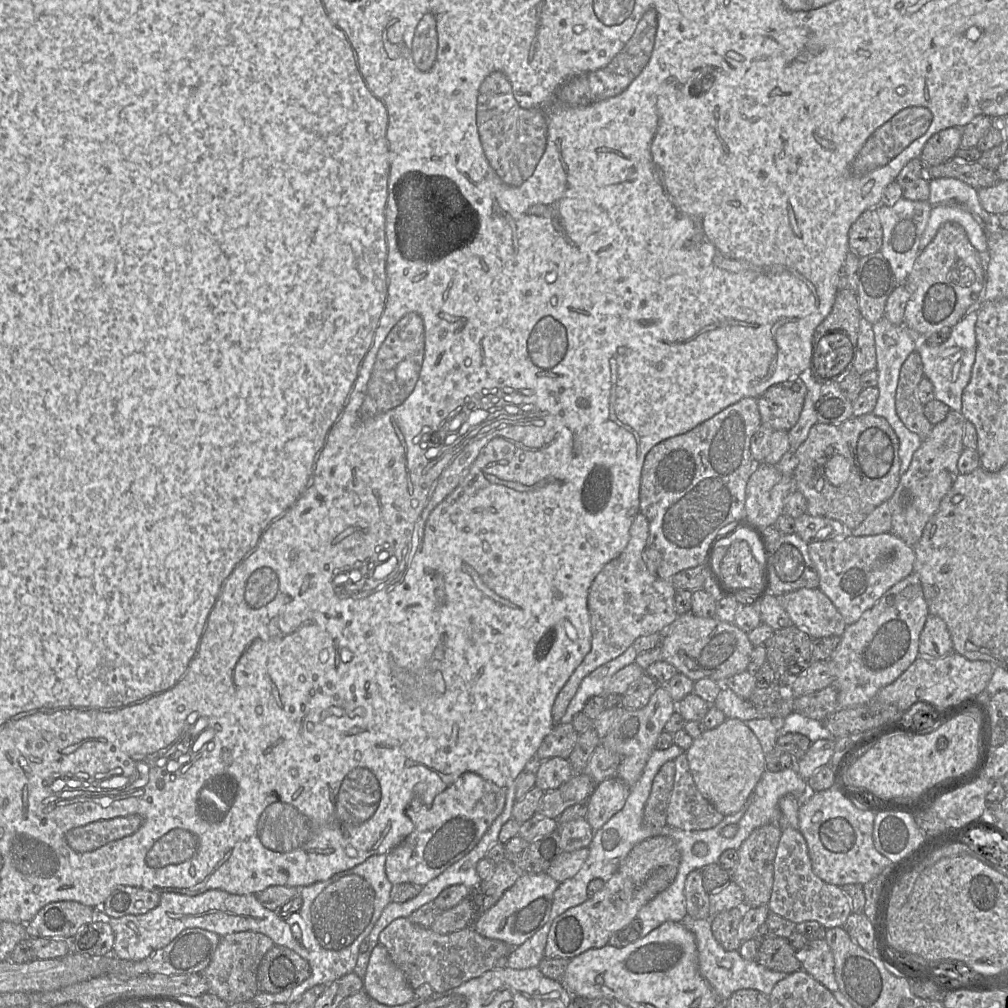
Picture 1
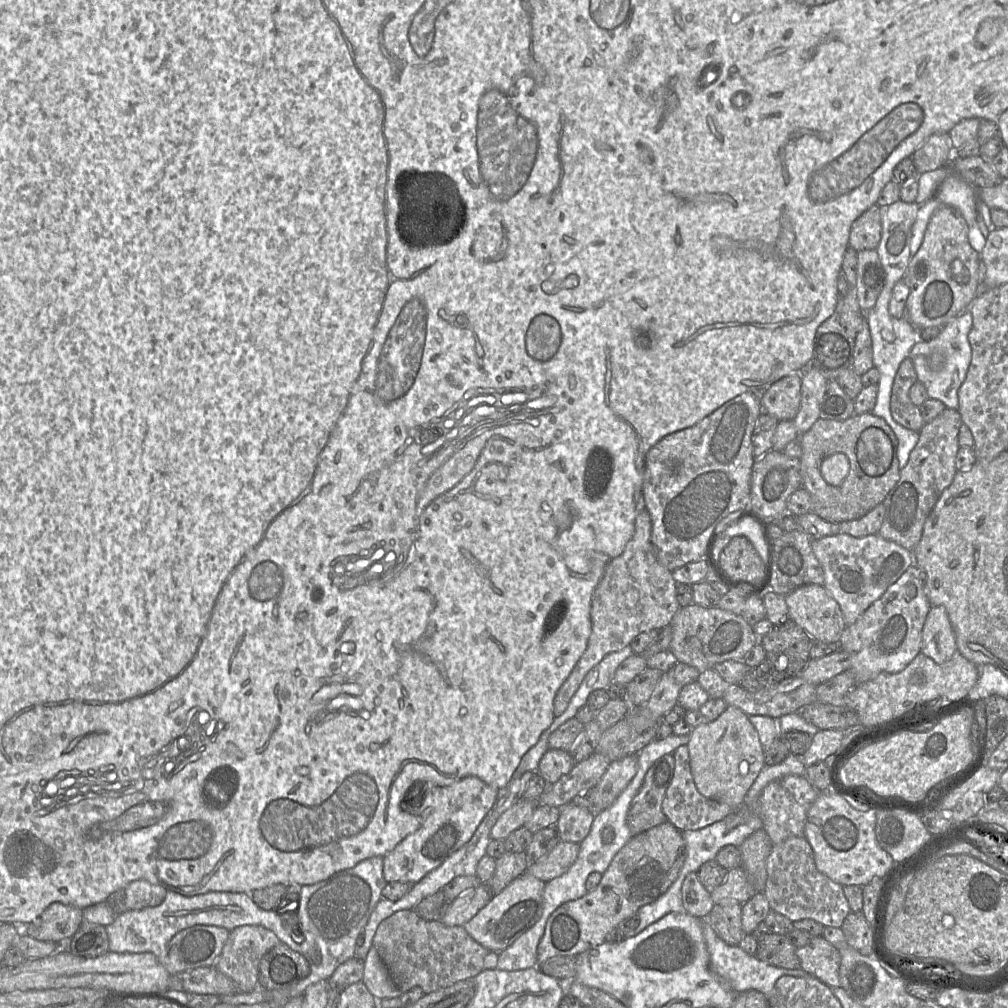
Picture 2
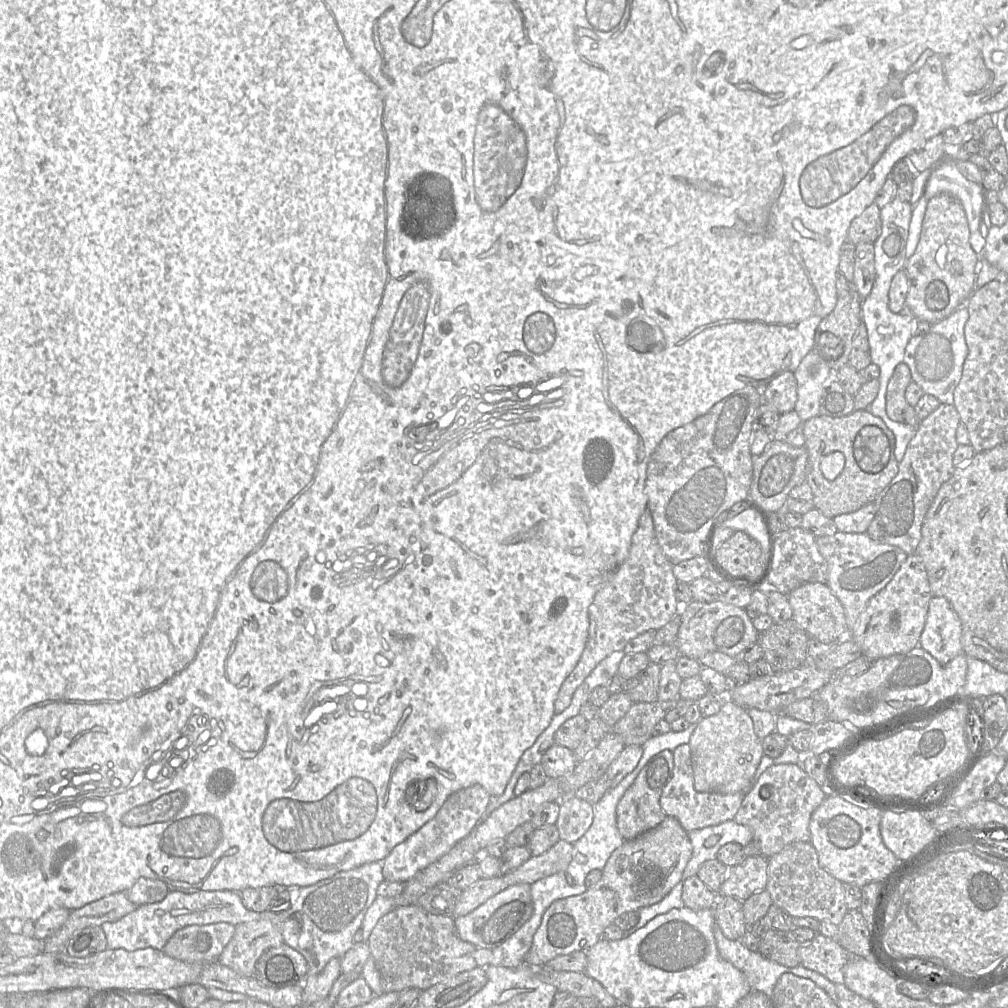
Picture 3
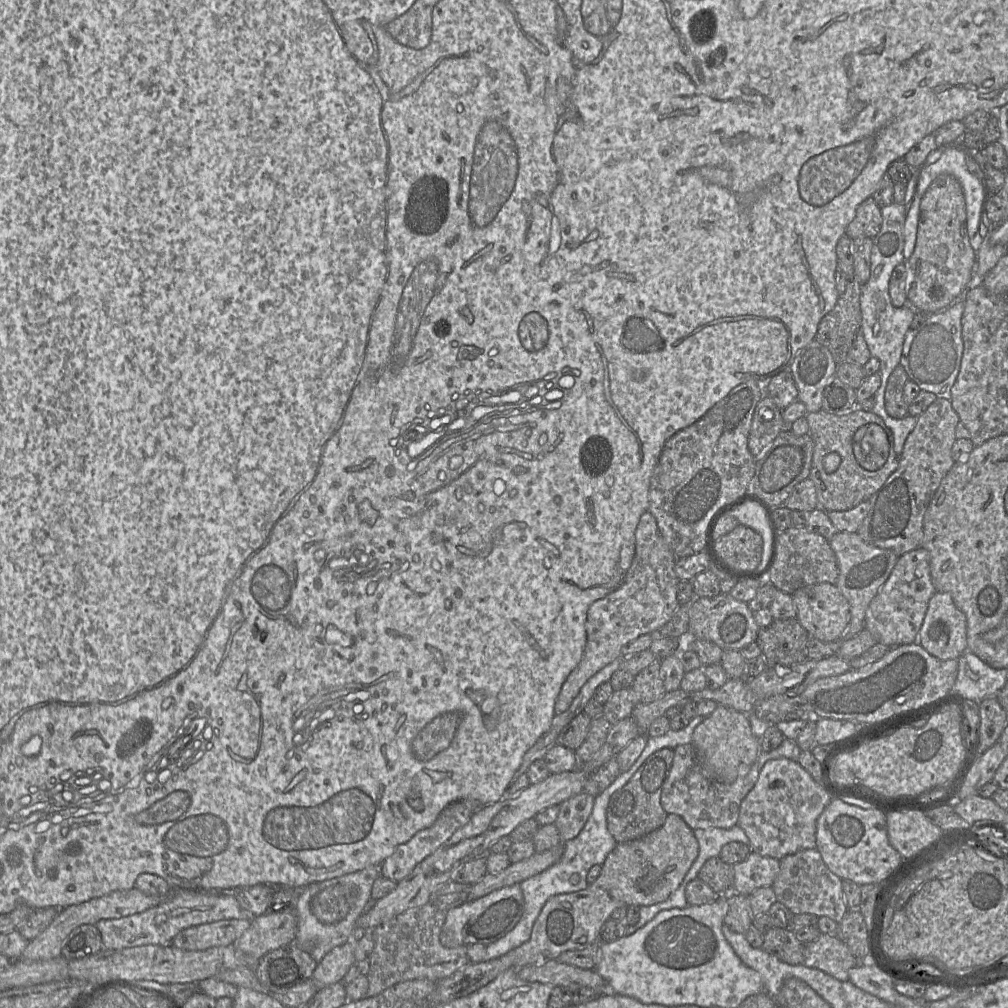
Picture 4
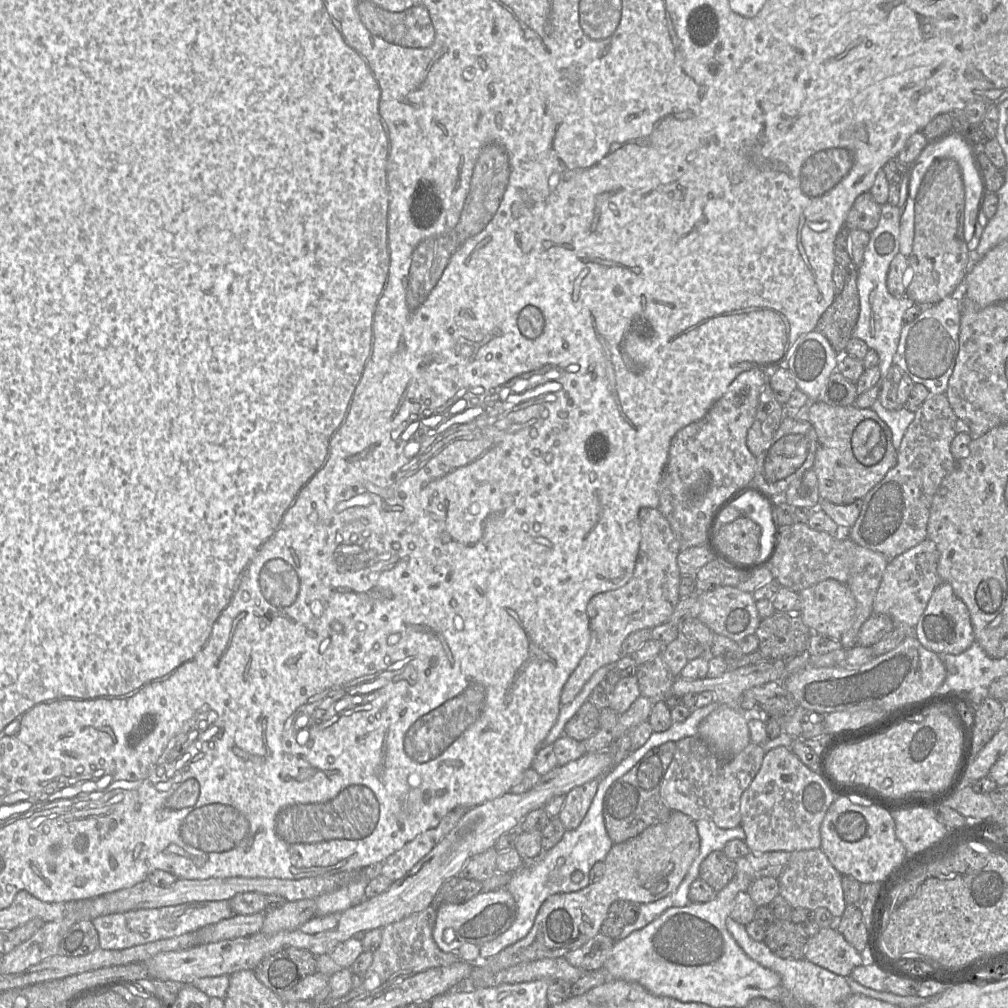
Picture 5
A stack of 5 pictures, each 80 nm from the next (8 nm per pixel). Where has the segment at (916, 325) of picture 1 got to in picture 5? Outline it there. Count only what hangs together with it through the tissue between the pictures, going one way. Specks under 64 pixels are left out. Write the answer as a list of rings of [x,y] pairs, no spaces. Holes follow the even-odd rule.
[[[950,158],[935,160],[924,175],[915,198],[914,240],[908,257],[909,279],[906,296],[916,305],[931,306],[951,296],[963,283],[971,267],[971,251],[964,239],[965,188],[959,164]]]

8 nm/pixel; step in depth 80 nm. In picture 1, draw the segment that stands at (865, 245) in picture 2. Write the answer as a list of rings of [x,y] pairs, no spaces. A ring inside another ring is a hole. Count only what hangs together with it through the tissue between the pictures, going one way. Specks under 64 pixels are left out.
[[[876,208],[863,212],[851,225],[848,234],[849,252],[859,258],[880,251],[882,227]]]

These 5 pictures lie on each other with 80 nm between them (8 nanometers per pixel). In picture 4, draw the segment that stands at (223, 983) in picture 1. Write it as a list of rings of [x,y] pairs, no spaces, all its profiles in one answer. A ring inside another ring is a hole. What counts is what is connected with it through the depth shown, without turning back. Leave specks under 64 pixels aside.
[[[288,907],[278,912],[268,911],[259,916],[252,917],[250,926],[235,940],[233,945],[249,958],[258,961],[266,953],[293,943],[296,931],[297,917],[293,907]]]

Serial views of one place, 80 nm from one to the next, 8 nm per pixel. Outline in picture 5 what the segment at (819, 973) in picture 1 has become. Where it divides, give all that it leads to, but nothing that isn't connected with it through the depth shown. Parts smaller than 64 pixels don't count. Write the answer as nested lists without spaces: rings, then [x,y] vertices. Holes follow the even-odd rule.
[[[831,926],[821,928],[817,934],[808,938],[805,959],[848,978],[855,967],[863,964],[863,952],[857,951],[834,926]]]

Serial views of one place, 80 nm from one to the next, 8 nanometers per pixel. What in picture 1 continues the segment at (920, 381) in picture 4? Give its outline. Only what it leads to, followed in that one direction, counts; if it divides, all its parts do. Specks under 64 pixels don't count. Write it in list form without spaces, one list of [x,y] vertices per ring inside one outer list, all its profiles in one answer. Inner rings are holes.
[[[976,311],[969,312],[950,329],[949,337],[943,344],[937,346],[927,345],[921,338],[921,342],[918,343],[915,350],[921,357],[924,377],[933,385],[934,399],[946,404],[950,410],[960,413],[962,409],[962,393],[970,381],[975,361],[976,321]]]

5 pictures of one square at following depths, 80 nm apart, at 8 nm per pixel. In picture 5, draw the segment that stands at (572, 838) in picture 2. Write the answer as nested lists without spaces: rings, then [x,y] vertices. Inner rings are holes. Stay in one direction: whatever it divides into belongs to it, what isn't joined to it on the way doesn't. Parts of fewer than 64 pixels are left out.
[[[598,780],[589,781],[570,790],[557,816],[566,830],[576,829],[584,819],[598,788]]]

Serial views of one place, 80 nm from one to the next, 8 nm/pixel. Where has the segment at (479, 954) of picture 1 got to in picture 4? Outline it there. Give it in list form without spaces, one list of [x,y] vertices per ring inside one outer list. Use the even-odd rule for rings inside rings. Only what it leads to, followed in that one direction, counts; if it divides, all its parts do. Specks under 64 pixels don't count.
[[[425,904],[398,914],[371,930],[374,949],[368,958],[367,997],[376,996],[407,980],[427,979],[438,982],[470,963],[467,946],[448,948],[441,944],[440,934],[445,915],[444,911]]]

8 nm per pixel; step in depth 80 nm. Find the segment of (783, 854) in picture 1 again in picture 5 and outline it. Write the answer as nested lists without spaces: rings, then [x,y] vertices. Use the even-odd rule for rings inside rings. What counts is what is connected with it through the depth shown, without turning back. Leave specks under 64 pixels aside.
[[[820,848],[792,852],[787,866],[777,879],[779,894],[793,908],[807,908],[813,911],[820,907],[827,908],[835,922],[842,916],[847,905],[844,900],[842,875]]]

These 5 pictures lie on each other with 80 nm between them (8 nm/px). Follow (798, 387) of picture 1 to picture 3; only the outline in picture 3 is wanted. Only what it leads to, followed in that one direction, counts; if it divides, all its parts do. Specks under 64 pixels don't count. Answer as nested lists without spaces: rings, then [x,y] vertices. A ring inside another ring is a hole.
[[[791,371],[779,374],[762,390],[763,402],[773,405],[780,414],[794,410],[797,398],[797,381]]]

